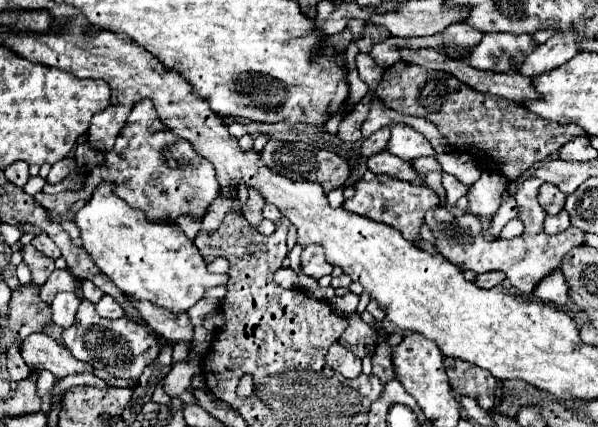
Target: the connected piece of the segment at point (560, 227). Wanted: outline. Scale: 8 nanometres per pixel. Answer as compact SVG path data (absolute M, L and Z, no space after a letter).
M562 210L562 212L556 214L556 216L548 216L546 222L544 222L544 230L546 230L548 234L560 234L560 232L564 232L566 228L570 228L570 216L568 216L566 210Z

